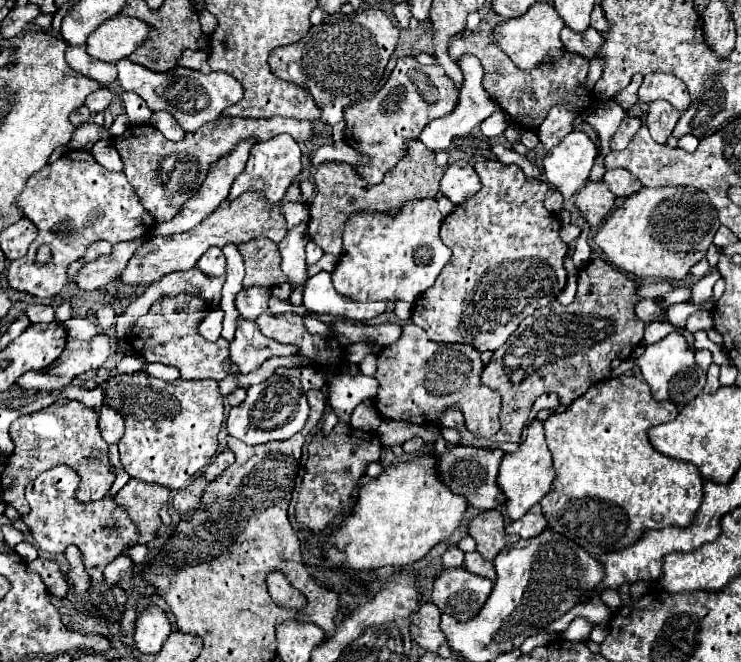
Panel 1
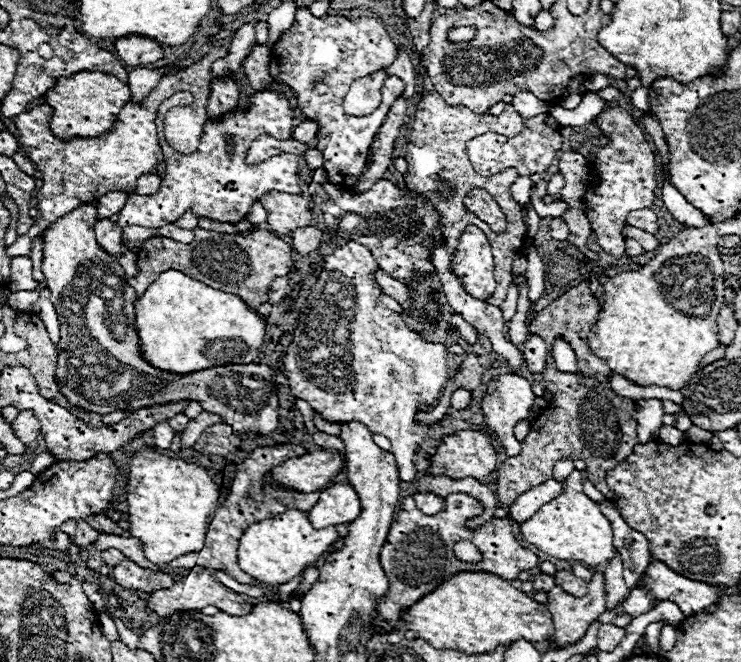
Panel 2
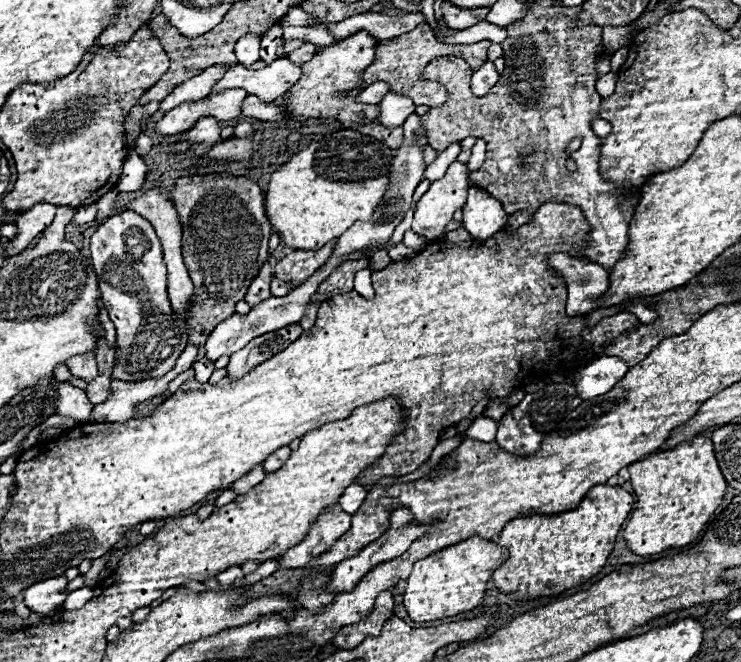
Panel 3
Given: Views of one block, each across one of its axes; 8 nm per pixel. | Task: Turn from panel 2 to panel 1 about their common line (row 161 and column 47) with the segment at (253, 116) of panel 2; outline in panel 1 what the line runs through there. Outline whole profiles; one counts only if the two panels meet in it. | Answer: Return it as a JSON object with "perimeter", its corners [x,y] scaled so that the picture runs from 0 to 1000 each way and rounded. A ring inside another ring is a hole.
{"perimeter":[[[94,227],[76,245],[46,260],[22,305],[32,317],[32,326],[49,338],[51,356],[30,393],[13,396],[8,417],[19,438],[40,441],[54,450],[81,444],[89,432],[92,399],[111,393],[121,369],[132,363],[146,363],[148,369],[181,363],[200,356],[211,341],[211,329],[192,311],[170,263],[143,257],[116,227]],[[54,369],[65,369],[70,378],[70,396],[62,402],[46,399]]]}

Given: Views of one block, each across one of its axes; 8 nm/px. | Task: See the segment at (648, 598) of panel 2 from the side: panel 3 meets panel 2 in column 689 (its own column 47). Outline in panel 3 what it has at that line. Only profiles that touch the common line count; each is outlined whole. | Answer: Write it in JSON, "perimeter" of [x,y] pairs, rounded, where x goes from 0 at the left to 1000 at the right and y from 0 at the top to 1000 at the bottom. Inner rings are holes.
{"perimeter":[[[67,873],[62,879],[51,879],[46,885],[38,885],[35,891],[30,891],[30,909],[43,924],[70,927],[89,906],[89,897],[86,897],[89,882],[92,882],[89,873]]]}

